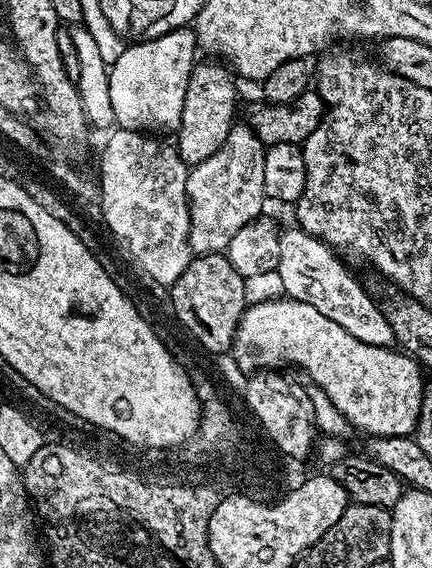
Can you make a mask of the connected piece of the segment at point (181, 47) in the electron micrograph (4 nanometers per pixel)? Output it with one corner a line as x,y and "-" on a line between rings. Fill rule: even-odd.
188,27
177,28
155,39
136,41
128,45
118,62
110,67
109,82
111,87
111,106
114,107
114,123
131,132
146,134
165,134
175,132
182,120
183,99
186,98
187,82
190,80
190,70
196,63
197,57
196,33

